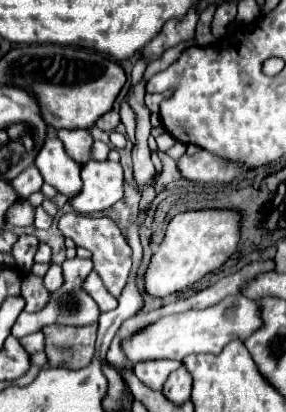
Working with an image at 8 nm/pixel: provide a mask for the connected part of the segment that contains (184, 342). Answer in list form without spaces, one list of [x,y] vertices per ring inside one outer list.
[[[237,294],[233,298],[225,298],[219,304],[203,310],[187,310],[181,314],[161,316],[155,322],[131,334],[129,338],[123,338],[121,348],[133,364],[143,360],[159,360],[159,358],[183,360],[189,354],[201,354],[201,352],[219,354],[233,338],[245,340],[253,330],[257,330],[257,326],[261,326],[261,320],[259,320],[255,300]]]

